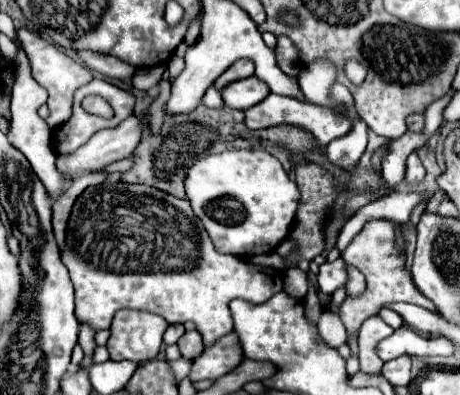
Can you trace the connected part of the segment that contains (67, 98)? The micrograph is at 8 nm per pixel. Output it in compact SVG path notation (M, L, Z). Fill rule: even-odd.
M26 27L18 29L18 39L22 43L22 49L26 51L30 63L32 63L32 75L34 79L48 89L48 109L50 109L50 115L46 117L46 123L50 127L58 127L62 125L64 121L68 121L68 117L72 115L72 97L74 97L74 91L86 83L92 81L92 71L82 67L80 63L76 63L74 59L70 59L66 53L58 51L52 43L48 43L46 39L42 39L40 35L34 35L32 31L28 31Z

